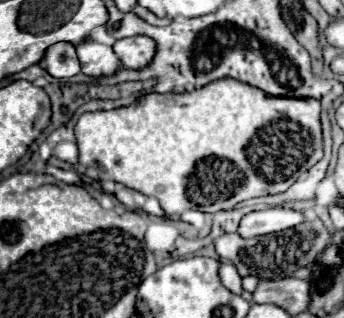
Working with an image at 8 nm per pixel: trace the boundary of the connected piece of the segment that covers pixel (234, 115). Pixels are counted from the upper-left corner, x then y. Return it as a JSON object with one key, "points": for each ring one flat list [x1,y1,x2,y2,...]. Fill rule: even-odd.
{"points":[[234,78,214,80,204,88,182,94,150,92,130,106,86,112,78,118,74,133,79,151,75,168,80,174,94,180,114,180,146,196,154,196,168,216,180,216,186,210,232,210,242,200,286,192,322,158,318,100,268,96,260,88],[206,160,212,162,212,180,198,180,198,166]]}

